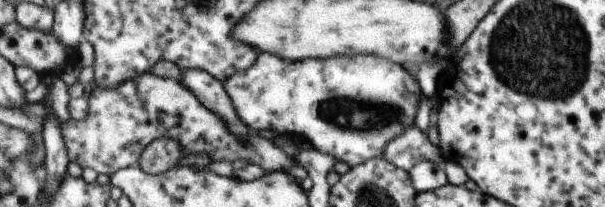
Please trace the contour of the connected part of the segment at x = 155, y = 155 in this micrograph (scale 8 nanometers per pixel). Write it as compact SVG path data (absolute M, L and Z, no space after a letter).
M162 138L152 142L140 158L139 166L150 175L165 174L175 168L184 156L180 142L175 139Z

